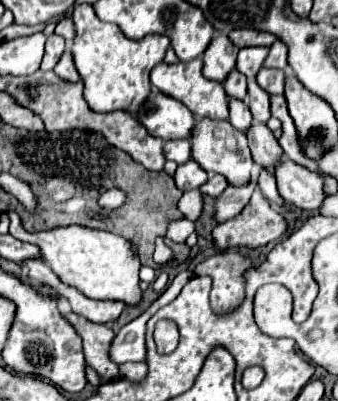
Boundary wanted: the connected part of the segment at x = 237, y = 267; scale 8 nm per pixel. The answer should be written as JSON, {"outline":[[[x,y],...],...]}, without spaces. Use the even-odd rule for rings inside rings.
{"outline":[[[220,251],[196,265],[196,275],[210,275],[214,285],[210,305],[216,313],[230,313],[244,299],[244,273],[252,269],[248,255],[238,251]]]}

